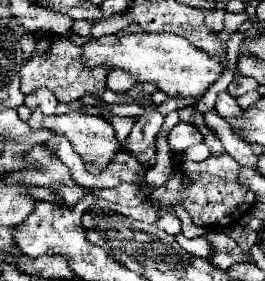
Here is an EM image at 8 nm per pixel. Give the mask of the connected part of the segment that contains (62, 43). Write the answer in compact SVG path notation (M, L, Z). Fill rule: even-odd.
M53 35L53 37L41 37L37 41L37 47L29 59L23 61L21 67L21 91L25 95L47 87L59 103L73 103L81 99L83 95L95 95L101 97L103 91L107 89L107 73L109 67L87 67L83 63L83 47L71 41L67 35Z

